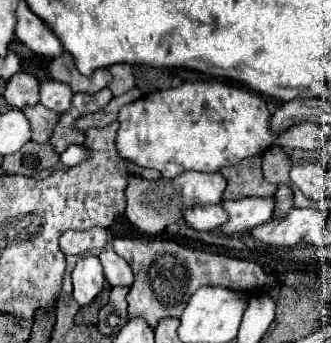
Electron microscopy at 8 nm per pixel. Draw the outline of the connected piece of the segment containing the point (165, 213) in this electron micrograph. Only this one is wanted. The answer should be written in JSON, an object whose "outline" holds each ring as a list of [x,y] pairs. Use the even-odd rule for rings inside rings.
{"outline":[[[184,172],[176,178],[162,178],[162,180],[146,180],[138,174],[128,176],[128,188],[126,188],[126,220],[146,236],[158,236],[168,226],[180,222],[186,208],[192,206],[208,206],[208,204],[220,204],[222,192],[226,188],[226,180],[220,172],[208,174],[208,172]]]}

